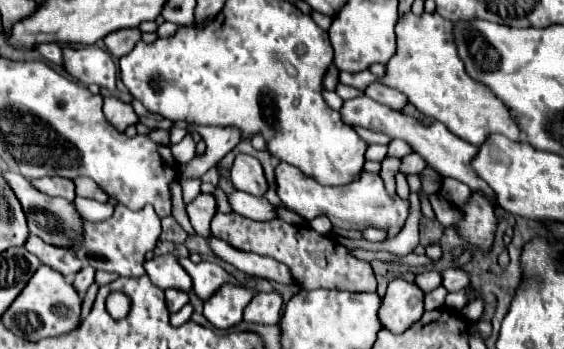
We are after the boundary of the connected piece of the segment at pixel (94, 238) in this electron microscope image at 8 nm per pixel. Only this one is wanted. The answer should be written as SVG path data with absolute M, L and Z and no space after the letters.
M117 204L115 214L109 220L85 222L85 234L83 234L85 240L83 240L83 246L75 250L75 254L79 256L79 252L99 252L97 266L101 270L117 272L119 276L125 276L125 278L137 278L145 274L145 268L143 268L145 254L155 248L159 234L161 234L161 220L151 210L151 206L145 206L143 210L133 212Z

